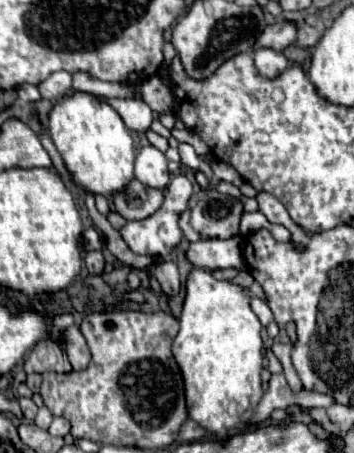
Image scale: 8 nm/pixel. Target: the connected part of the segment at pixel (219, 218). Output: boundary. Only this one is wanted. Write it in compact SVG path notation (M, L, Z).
M202 190L194 200L190 208L190 226L202 238L232 238L238 234L238 224L244 214L242 200L216 190Z

